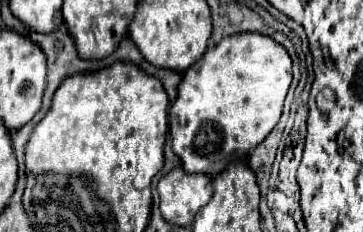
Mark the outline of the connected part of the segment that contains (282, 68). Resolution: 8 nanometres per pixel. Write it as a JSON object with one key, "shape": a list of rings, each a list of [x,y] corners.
{"shape":[[[235,34],[221,40],[219,46],[209,46],[203,58],[183,74],[177,100],[169,108],[169,136],[173,140],[173,152],[181,158],[183,170],[217,176],[233,160],[245,158],[249,150],[261,144],[277,126],[289,84],[291,58],[273,38],[261,34]]]}

